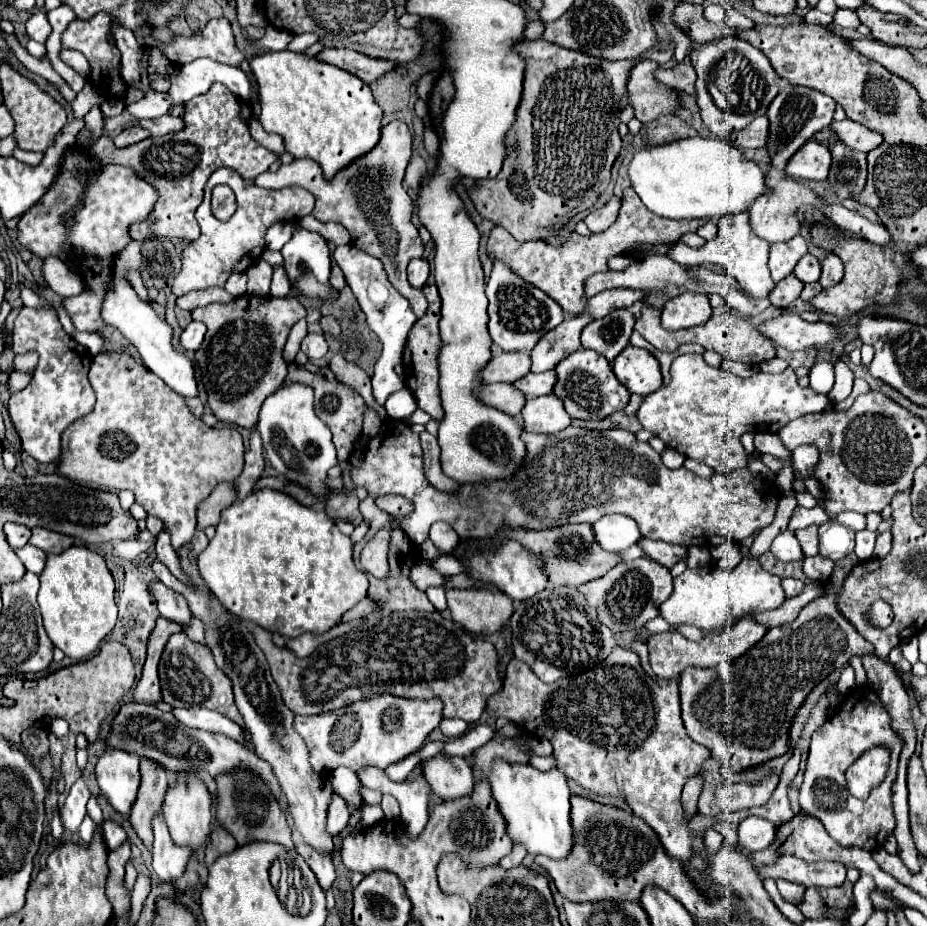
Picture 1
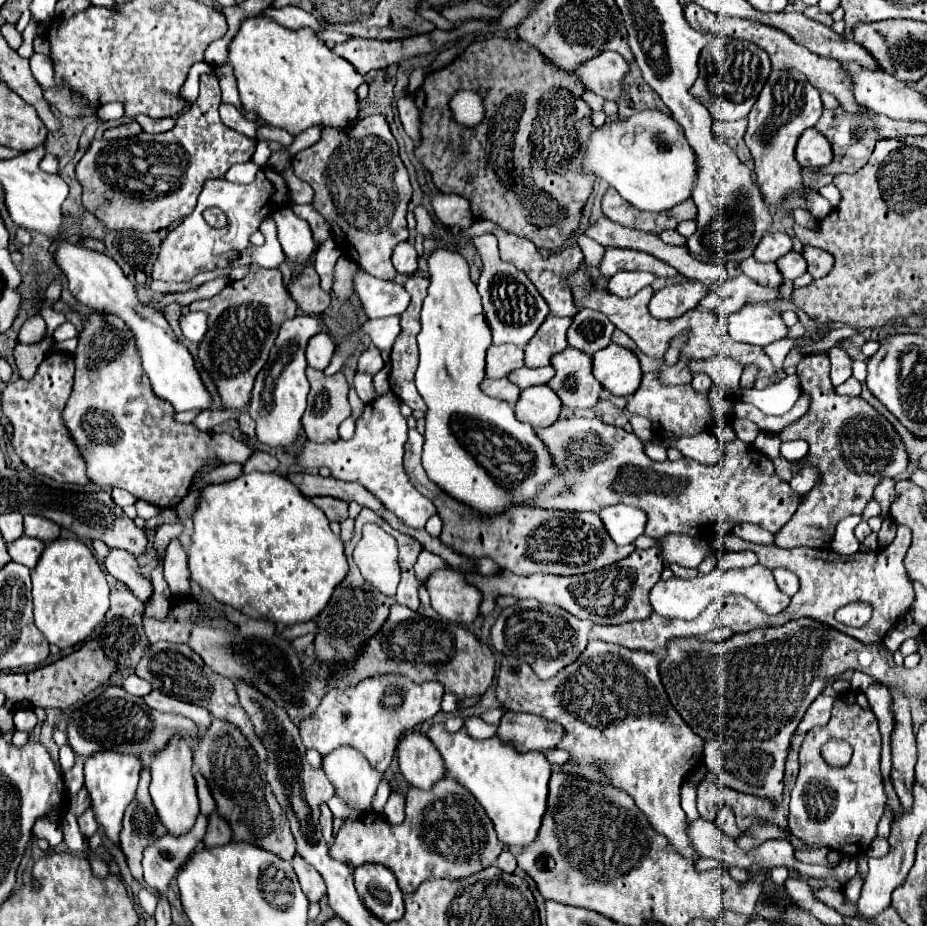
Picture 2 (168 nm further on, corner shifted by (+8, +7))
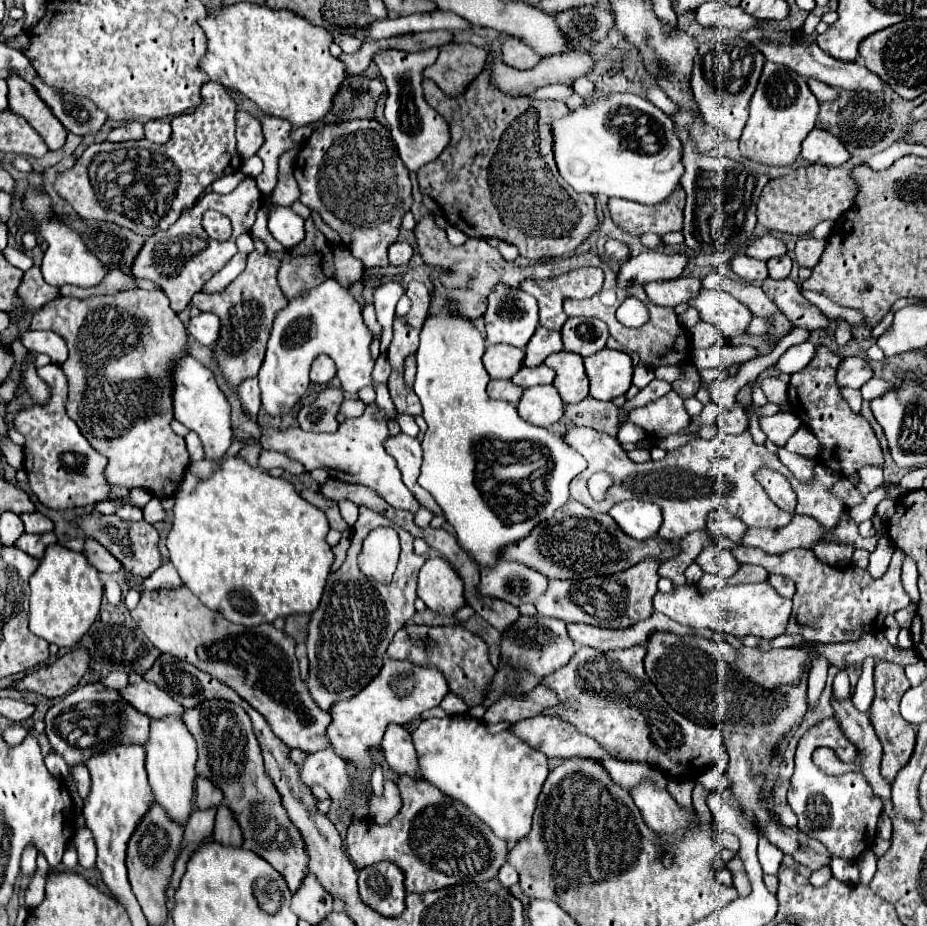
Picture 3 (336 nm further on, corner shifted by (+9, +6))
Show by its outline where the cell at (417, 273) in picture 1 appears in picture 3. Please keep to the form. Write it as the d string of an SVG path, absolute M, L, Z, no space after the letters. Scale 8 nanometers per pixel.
M395 242L389 246L389 264L391 266L405 266L413 256L413 248L407 242Z

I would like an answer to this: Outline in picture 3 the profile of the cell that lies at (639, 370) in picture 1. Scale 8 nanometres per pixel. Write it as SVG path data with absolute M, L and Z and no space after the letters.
M603 348L585 358L585 370L591 382L591 396L597 400L615 400L631 388L633 364L629 354Z

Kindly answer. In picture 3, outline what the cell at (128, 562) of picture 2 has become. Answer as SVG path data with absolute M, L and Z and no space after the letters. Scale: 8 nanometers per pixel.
M87 538L85 540L85 556L89 558L89 562L99 572L115 574L115 572L121 572L123 570L123 564L109 550L105 550L97 540L93 540L93 538Z

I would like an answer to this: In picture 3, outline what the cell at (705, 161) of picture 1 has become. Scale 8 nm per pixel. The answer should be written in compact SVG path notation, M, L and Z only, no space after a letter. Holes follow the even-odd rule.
M613 94L613 96L597 96L591 102L585 102L583 108L573 110L567 118L553 122L553 138L555 138L555 158L557 168L563 180L573 186L577 192L589 194L605 194L609 198L625 198L631 202L655 206L665 202L677 188L683 176L681 162L681 140L677 138L673 120L659 110L649 100L635 94ZM621 110L641 112L651 116L665 130L665 144L657 154L645 154L631 150L619 130L611 130L613 116Z

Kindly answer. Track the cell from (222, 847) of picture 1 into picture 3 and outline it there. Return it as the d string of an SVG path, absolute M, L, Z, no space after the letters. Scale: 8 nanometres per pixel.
M221 804L217 810L213 840L219 844L225 844L225 846L241 846L241 842L243 842L241 828L239 828L233 812L225 804Z

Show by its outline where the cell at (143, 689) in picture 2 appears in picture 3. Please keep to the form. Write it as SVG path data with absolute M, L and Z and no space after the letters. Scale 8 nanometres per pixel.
M111 672L109 676L105 676L101 680L105 686L109 688L115 688L115 690L123 690L127 684L129 684L129 676L125 672Z

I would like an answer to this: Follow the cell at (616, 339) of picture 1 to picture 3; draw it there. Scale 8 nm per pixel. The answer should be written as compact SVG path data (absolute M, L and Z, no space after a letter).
M569 318L561 328L563 346L567 352L575 352L583 358L605 348L609 330L603 320L597 318Z

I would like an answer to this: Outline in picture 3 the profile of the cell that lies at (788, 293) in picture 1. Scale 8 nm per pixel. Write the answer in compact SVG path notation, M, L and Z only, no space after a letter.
M739 254L737 258L733 258L731 270L733 270L737 276L745 278L747 282L763 282L763 280L769 276L765 262L755 260L755 258L749 258L749 256L745 256L745 254Z

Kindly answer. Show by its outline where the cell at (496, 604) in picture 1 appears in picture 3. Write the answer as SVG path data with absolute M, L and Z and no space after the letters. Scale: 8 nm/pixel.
M431 556L419 572L419 598L439 616L453 618L465 606L463 580L441 556Z

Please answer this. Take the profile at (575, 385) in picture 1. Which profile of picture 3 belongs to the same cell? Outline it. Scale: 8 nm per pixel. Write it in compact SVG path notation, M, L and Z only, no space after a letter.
M557 352L545 360L557 372L553 386L565 404L577 404L589 396L589 378L583 368L583 358L571 352Z

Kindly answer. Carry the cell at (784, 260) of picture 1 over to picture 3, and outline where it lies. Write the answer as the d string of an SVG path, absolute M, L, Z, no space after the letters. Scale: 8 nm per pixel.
M765 234L761 238L757 238L749 248L747 248L747 256L755 258L755 260L769 260L769 258L775 258L775 256L783 256L785 254L785 244L771 236L771 234Z

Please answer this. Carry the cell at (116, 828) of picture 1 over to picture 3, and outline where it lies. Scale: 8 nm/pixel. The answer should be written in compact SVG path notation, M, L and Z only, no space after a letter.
M81 828L75 832L75 838L73 838L75 846L77 846L77 854L79 854L79 864L83 868L93 868L95 866L95 840L93 840L93 834L91 830L87 828Z

